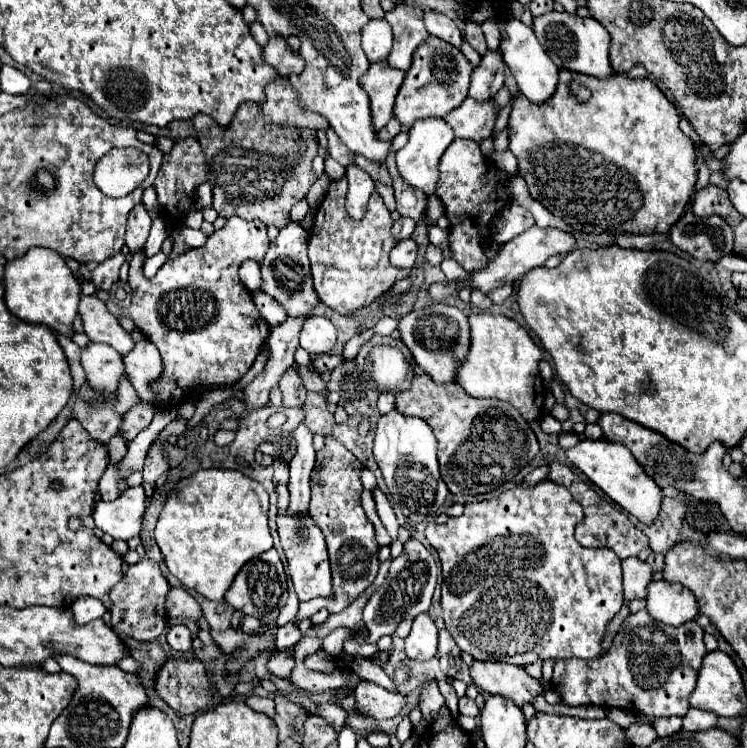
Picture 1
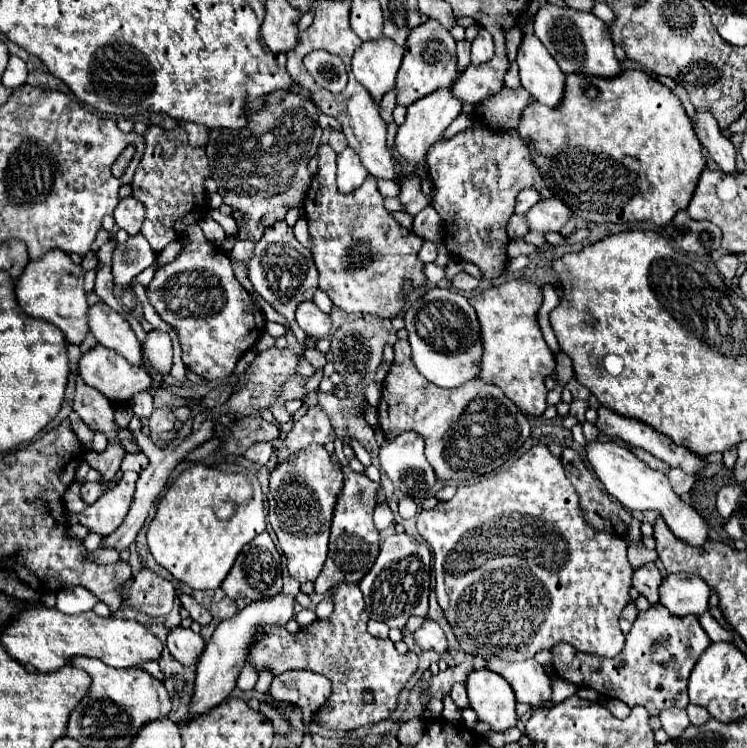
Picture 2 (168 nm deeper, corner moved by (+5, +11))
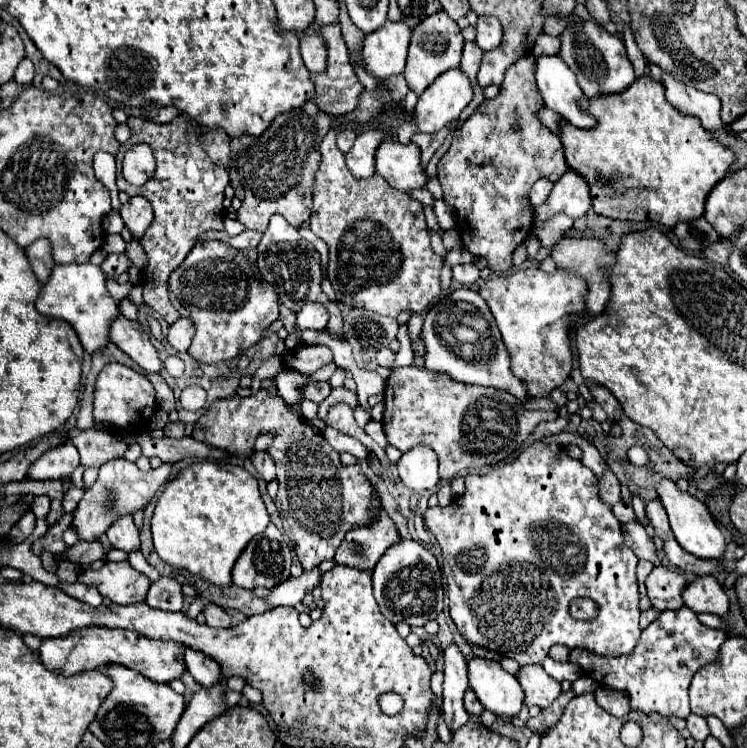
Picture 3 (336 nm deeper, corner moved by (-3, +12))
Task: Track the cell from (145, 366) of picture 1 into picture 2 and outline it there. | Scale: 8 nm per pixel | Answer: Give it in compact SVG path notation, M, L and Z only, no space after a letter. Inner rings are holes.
M151 331L145 345L143 345L143 357L147 357L151 361L151 365L165 375L171 369L171 361L173 361L173 343L169 333L165 331Z

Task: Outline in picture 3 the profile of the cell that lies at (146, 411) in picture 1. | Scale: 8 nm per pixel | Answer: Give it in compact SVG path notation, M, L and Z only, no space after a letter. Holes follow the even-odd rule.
M115 458L115 460L109 460L107 464L103 464L99 468L97 482L85 490L85 496L75 510L73 526L77 528L79 538L81 540L97 540L109 528L109 524L119 518L119 512L127 510L129 514L133 514L135 510L143 508L153 498L153 494L163 484L167 484L172 467L171 463L163 463L155 470L141 472L135 464L131 464L125 458Z

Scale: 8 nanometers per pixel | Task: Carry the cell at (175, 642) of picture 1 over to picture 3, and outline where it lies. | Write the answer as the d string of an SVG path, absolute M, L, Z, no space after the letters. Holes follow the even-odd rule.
M185 646L185 664L187 664L187 670L191 672L191 676L201 686L213 686L219 682L221 666L215 660L211 660L211 656Z

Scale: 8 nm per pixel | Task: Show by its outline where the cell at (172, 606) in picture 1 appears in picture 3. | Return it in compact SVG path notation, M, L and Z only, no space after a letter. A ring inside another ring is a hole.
M207 604L207 606L203 608L203 614L205 614L205 618L207 618L207 624L213 626L213 628L229 628L229 626L231 626L229 614L227 614L223 608L215 606L215 604Z

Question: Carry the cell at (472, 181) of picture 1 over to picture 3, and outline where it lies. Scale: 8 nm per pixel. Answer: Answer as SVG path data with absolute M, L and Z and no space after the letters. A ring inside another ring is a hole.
M523 56L515 66L507 70L501 84L501 92L493 100L485 100L475 114L453 134L451 148L443 154L437 164L437 176L443 186L443 200L457 214L457 230L465 248L479 258L487 260L493 272L509 272L513 268L513 250L527 238L533 224L533 206L529 204L529 190L539 178L557 182L565 172L567 164L563 160L563 146L559 136L549 128L541 126L535 118L537 110L543 106L539 100L539 90L535 88L535 56Z

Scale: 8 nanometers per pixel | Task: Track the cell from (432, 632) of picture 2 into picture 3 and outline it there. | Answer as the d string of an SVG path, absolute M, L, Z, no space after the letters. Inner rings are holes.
M451 642L443 650L443 658L447 664L447 672L445 672L445 682L443 682L443 706L441 706L441 710L443 710L443 716L445 716L449 730L455 732L455 728L461 728L471 718L467 714L467 710L463 708L463 694L469 688L467 660L463 658L463 654L455 642Z

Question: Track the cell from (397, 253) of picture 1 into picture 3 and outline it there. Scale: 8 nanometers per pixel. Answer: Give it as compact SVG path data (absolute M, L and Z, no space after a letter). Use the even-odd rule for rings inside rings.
M435 200L433 204L433 212L435 212L435 218L439 222L439 228L445 232L445 230L451 230L455 226L455 214L453 210L443 202L443 200Z

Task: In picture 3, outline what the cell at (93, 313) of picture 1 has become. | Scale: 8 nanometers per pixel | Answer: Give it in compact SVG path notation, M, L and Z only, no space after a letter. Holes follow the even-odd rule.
M119 314L109 328L111 342L115 342L135 364L139 364L147 372L159 372L161 360L155 346L149 340L149 334L143 332L137 320L129 320Z

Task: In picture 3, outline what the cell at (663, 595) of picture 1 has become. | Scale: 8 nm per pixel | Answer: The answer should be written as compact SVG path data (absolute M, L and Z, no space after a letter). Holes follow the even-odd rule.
M701 576L695 582L689 582L683 588L681 596L685 606L697 614L709 612L709 614L723 616L729 608L729 598L713 576Z

